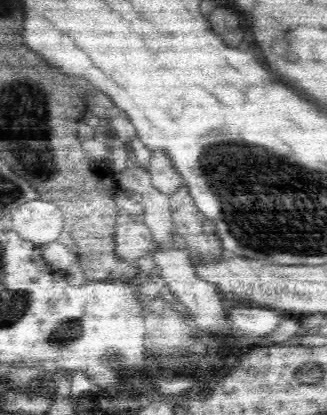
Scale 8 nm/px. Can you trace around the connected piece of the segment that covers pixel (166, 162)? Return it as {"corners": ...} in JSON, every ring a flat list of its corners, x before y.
{"corners":[[156,150,156,152,152,154,148,171,152,177,152,185,154,185,158,191,168,196,176,192,177,188,184,185,182,175,176,172,170,156,168,156,164,150]]}

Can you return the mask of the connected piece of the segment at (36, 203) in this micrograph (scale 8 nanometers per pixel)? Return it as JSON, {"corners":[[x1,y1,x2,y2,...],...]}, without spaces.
{"corners":[[41,198,24,203,9,219,10,228,37,245,54,242,63,233,64,219,59,206]]}

